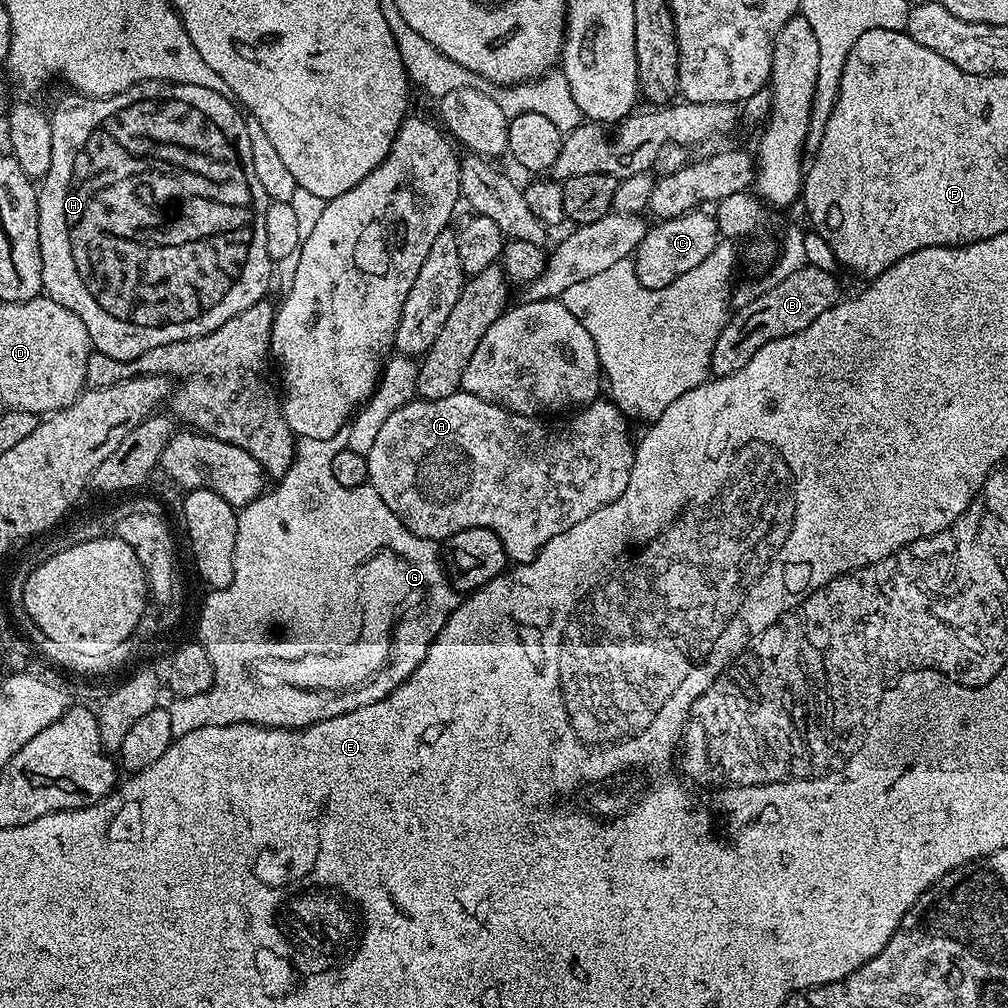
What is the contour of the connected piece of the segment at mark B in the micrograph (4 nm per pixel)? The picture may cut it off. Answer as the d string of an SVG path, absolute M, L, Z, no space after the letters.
M814 264L802 270L794 270L790 278L782 278L782 282L754 298L754 302L735 309L729 315L722 334L718 334L718 342L714 342L711 375L729 376L742 370L742 366L746 366L756 351L766 346L766 342L774 342L783 336L798 334L798 330L806 330L810 322L839 303L841 296L840 286L830 271Z

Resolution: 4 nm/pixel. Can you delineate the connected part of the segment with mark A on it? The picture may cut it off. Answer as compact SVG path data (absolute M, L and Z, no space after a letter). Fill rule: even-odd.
M463 390L437 400L413 398L406 406L394 410L394 414L390 414L390 418L386 418L382 430L378 430L378 438L374 438L374 446L370 446L370 450L366 454L368 457L368 483L374 490L378 490L378 498L382 498L382 502L386 502L386 506L390 506L393 516L398 517L414 534L427 540L443 542L462 530L471 528L494 530L494 534L498 534L498 538L506 550L509 561L513 565L525 564L540 553L542 546L546 546L546 542L550 542L550 538L562 534L562 530L570 530L570 526L590 518L590 514L594 514L594 510L617 500L622 494L622 490L626 490L626 486L630 482L636 449L634 436L632 440L631 434L628 433L627 422L629 423L629 421L626 419L625 413L620 411L619 406L611 399L597 398L592 403L573 411L569 416L572 417L562 421L561 424L543 424L545 422L543 419L511 412L498 404L491 404L482 398L474 398L474 394Z

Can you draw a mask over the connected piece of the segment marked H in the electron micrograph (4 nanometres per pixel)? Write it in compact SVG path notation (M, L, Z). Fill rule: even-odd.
M146 80L142 84L136 84L134 88L127 88L125 92L119 92L117 96L101 96L93 98L79 94L68 94L64 104L56 109L51 109L50 119L52 121L52 157L50 158L50 170L45 174L38 188L38 234L40 235L40 253L42 254L42 282L43 291L54 302L66 306L78 318L82 318L82 326L86 326L88 337L92 340L95 351L106 354L111 360L137 360L146 350L154 350L154 346L162 346L170 342L182 342L190 338L198 338L218 330L222 322L230 322L234 314L242 314L246 306L254 306L254 302L265 299L268 296L268 283L272 273L273 259L266 250L266 210L269 206L269 198L266 190L258 182L254 174L254 158L250 158L250 134L246 134L248 120L242 115L241 109L228 96L218 94L214 90L206 90L206 86L186 86L185 84L170 84L163 80Z

